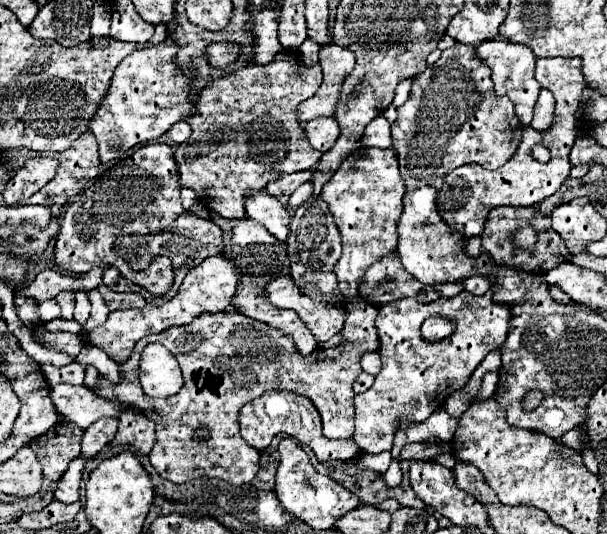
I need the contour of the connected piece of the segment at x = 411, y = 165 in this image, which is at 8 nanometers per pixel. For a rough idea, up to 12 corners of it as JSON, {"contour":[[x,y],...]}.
{"contour":[[476,47],[416,77],[392,123],[398,253],[424,285],[476,261],[436,211],[460,165],[498,169],[522,123]]}

